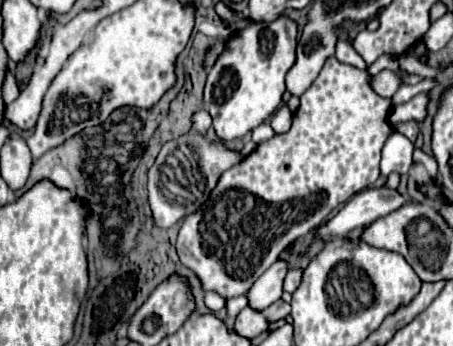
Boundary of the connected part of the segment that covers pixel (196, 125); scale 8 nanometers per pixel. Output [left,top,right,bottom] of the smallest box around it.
[190,108,212,136]

